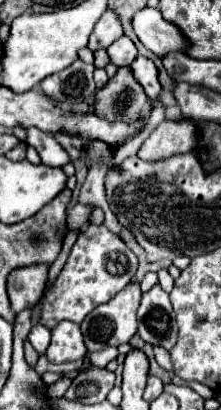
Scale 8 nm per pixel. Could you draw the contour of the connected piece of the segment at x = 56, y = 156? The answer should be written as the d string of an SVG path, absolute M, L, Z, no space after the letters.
M28 127L26 129L28 133L28 145L32 145L38 155L42 157L42 163L46 165L52 165L52 167L62 167L70 161L68 153L60 147L60 143L46 131L40 131L38 127Z

